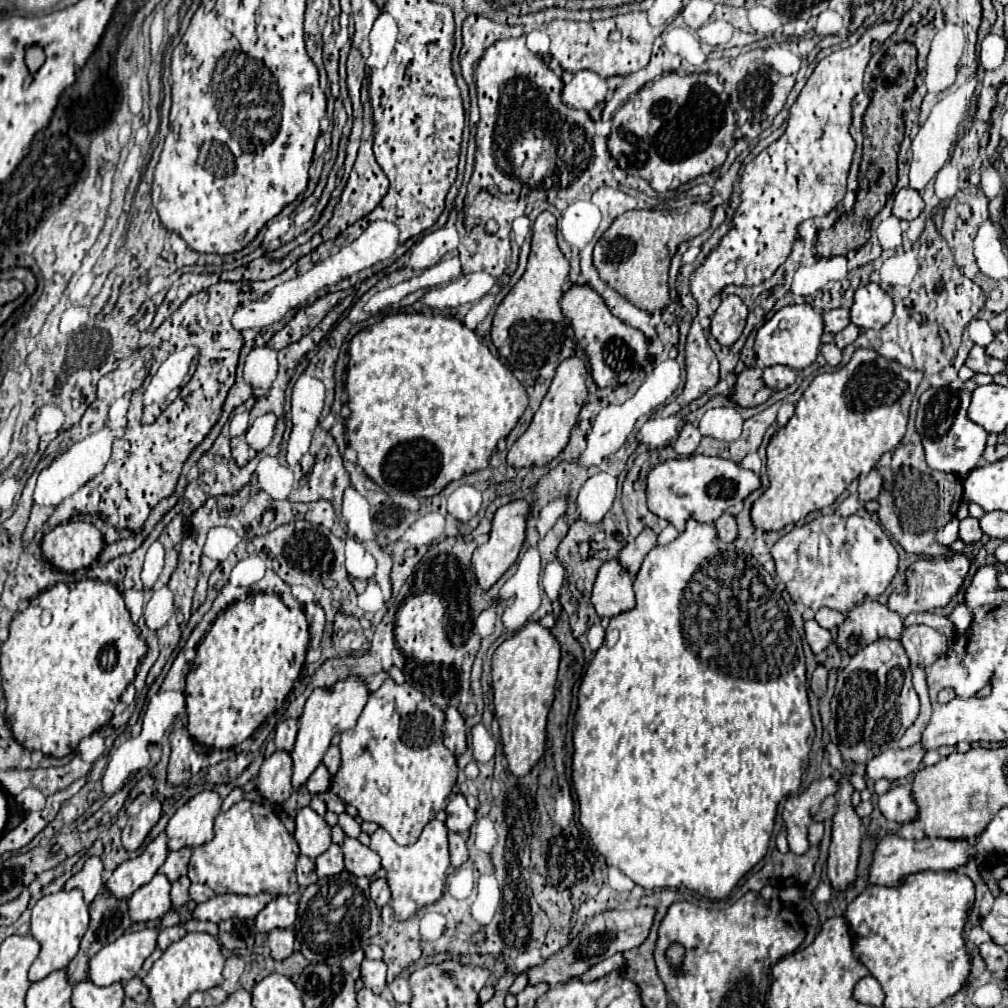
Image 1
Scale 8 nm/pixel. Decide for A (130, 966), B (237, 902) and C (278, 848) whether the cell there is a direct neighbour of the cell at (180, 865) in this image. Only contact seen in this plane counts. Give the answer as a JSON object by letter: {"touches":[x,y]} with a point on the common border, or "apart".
{"A":"apart","B":"apart","C":{"touches":[188,862]}}

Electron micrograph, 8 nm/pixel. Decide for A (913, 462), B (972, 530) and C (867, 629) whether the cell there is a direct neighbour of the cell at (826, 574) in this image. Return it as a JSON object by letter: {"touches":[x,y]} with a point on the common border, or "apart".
{"A":{"touches":[884,530]},"B":"apart","C":{"touches":[860,603]}}

